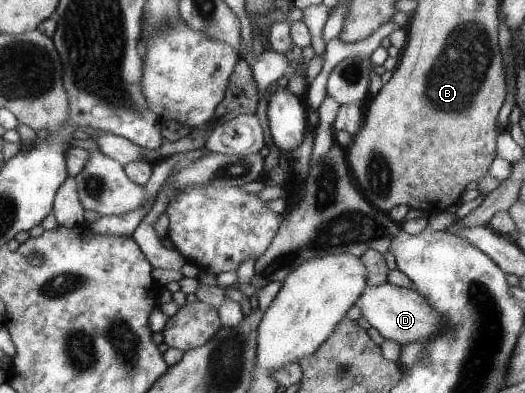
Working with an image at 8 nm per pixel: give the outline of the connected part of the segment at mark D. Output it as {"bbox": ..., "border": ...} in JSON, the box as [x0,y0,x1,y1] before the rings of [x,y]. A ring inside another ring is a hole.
{"bbox":[357,282,441,345],"border":[[[388,282],[377,287],[367,284],[357,302],[361,304],[362,314],[371,326],[385,339],[397,342],[399,345],[428,340],[441,328],[441,316],[429,300],[417,290],[411,291]]]}

